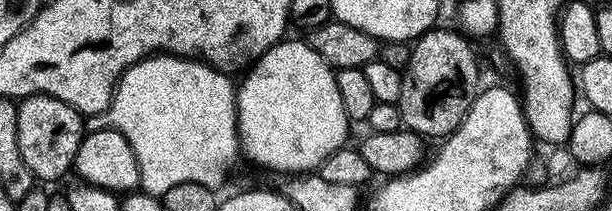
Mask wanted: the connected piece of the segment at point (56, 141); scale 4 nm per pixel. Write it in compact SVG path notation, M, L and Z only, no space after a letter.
M36 95L19 104L19 151L37 182L54 183L76 164L78 149L84 143L85 118L65 102L49 95Z

